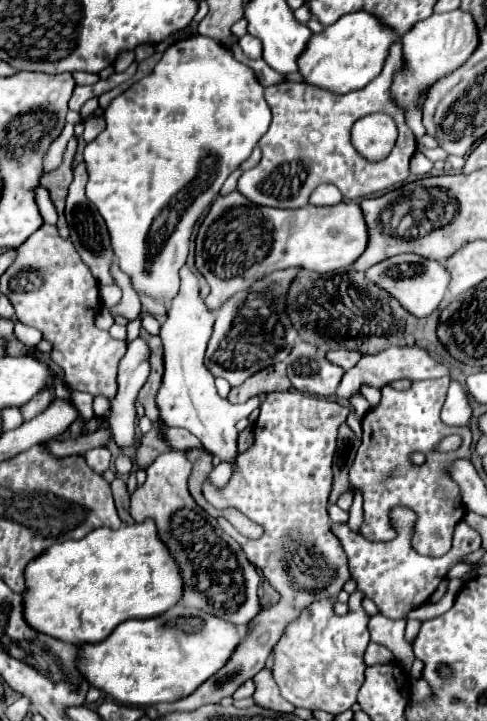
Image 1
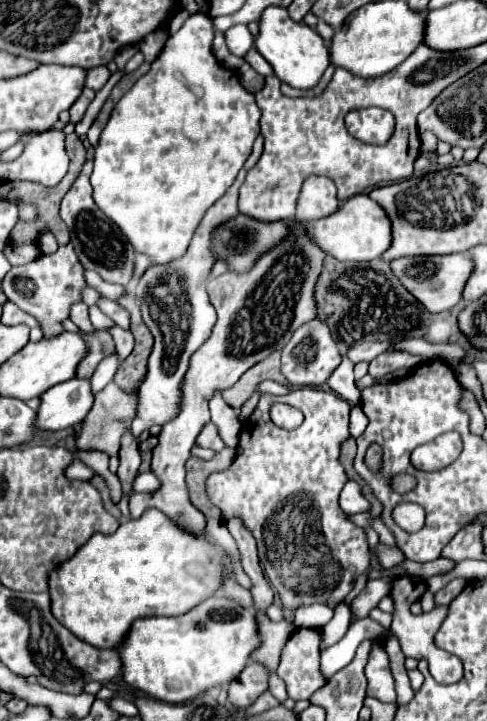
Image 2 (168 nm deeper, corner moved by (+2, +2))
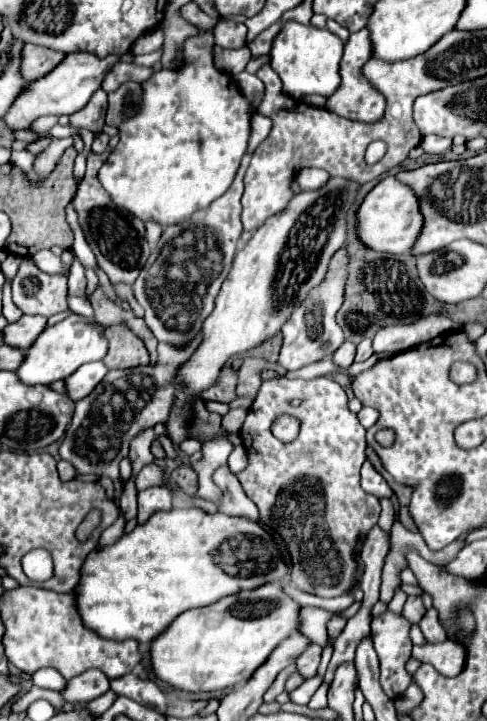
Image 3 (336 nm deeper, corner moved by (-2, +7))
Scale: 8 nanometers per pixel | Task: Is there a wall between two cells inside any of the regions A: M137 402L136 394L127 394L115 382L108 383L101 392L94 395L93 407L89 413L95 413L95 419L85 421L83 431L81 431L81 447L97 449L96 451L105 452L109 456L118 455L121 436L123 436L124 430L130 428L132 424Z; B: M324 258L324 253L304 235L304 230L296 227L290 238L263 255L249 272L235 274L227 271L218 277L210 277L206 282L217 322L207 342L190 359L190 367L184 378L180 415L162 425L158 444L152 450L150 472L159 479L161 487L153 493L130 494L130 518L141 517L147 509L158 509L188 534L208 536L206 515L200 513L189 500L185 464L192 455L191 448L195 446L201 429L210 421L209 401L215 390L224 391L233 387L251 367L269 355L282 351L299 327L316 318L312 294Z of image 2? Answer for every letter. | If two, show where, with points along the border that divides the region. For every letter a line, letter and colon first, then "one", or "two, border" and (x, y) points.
A: one
B: one

